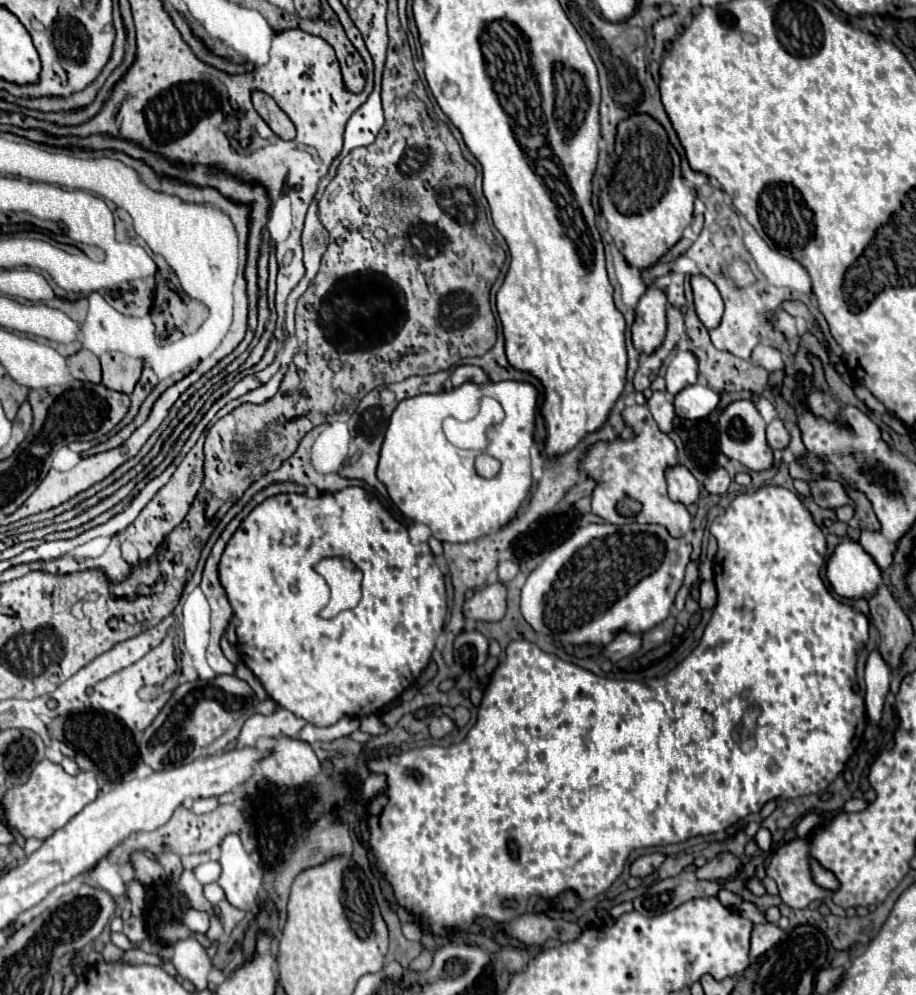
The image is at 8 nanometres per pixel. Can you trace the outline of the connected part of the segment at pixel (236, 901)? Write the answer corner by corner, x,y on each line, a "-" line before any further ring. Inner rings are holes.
230,833
220,843
218,863
222,867
218,885
224,889
226,899
238,909
248,909
248,905
256,899
256,893
260,889
262,873
256,869
254,861
242,847
238,835

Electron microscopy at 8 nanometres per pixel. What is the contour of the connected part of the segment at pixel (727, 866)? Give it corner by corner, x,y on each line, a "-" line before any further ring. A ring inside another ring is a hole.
718,853
712,861
696,869
698,879
716,881
716,879
728,879
736,869
740,867
740,859
732,853

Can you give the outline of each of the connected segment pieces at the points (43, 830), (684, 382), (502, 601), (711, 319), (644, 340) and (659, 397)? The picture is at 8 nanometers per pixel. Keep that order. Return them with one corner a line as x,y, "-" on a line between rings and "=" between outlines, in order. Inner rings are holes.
44,759
36,765
30,779
24,785
10,787
2,799
6,805
6,821
14,827
22,837
38,837
46,839
56,829
64,827
80,809
92,803
98,797
96,777
92,773
78,773
76,777
68,775
60,765
=
676,351
676,355
670,359
668,367
666,367
666,391
670,395
680,393
680,389
694,385
696,383
696,375
698,375
698,367
696,367
696,359
690,351
=
502,581
490,583
488,587
474,593
464,603
464,617
476,621
500,621
506,611
506,587
=
692,275
690,285
694,295
694,307
700,321
706,325
706,329
714,329
724,313
724,303
716,285
704,275
=
648,287
638,301
632,341
640,353
652,353
664,341
666,333
666,293
=
654,391
654,395
648,399
648,409
650,409
656,425
660,427
660,431
670,433
672,419
674,419
674,405
672,405
672,399
668,397
668,393

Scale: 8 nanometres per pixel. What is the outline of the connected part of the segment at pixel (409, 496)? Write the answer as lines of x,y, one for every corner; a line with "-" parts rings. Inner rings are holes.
490,381
484,385
464,383
464,385
444,391
444,393
416,395
416,397
400,401
390,417
390,425
386,429
386,437
384,437
382,451
380,451
380,463
378,463
378,479
386,485
388,495
394,501
394,505
412,521
428,525
432,529
432,535
442,543
444,541
466,543
466,541
476,541
478,537
496,533
502,525
506,525
516,515
520,503
524,501
524,497
528,495
530,485
532,485
530,449
534,445
536,397
538,397
538,391
528,383
518,383
518,381
492,383
-
482,397
492,397
502,405
502,409
506,413
504,423
496,425
494,429
488,431
488,437
492,443
484,451
466,451
466,449
454,447
442,431
442,421
446,417
456,417
456,419
476,417
-
482,453
500,461
500,471
492,479
478,475
478,471
474,467
474,459

